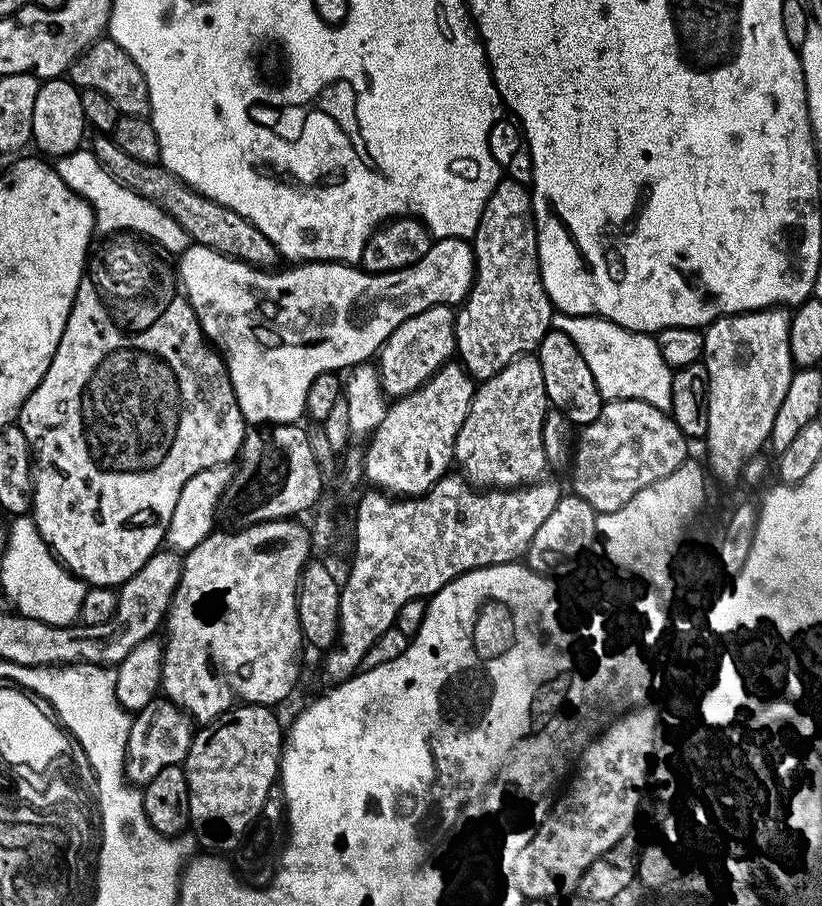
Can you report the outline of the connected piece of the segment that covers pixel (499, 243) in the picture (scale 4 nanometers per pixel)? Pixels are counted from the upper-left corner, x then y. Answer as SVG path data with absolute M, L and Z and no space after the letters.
M501 178L494 186L474 237L476 254L476 277L468 299L459 305L456 312L456 350L459 363L464 365L473 381L489 380L502 366L525 354L539 349L542 338L552 328L554 309L552 299L546 294L540 277L540 259L536 241L536 216L532 213L532 193L517 180Z

